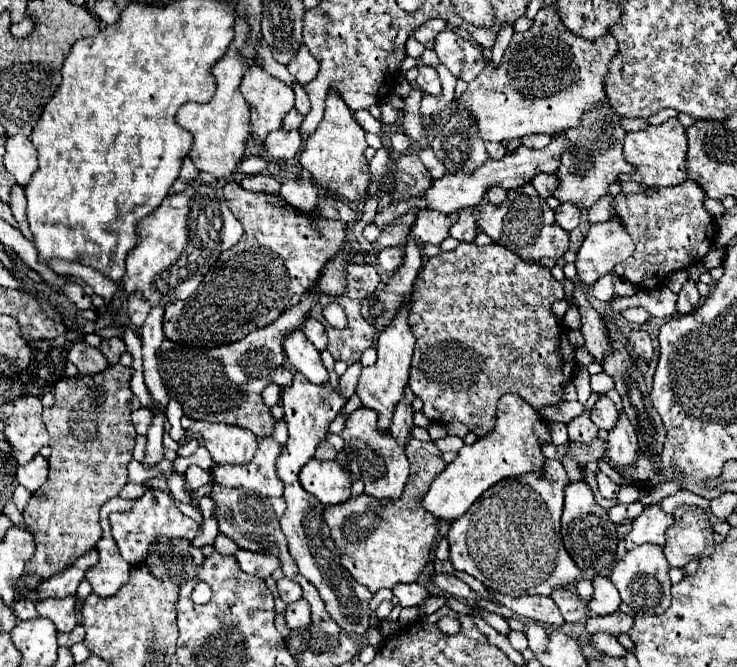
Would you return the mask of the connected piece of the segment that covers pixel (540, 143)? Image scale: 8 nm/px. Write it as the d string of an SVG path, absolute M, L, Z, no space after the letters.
M535 134L535 136L521 138L523 146L529 146L529 148L545 148L551 140L553 140L553 136L547 136L547 134Z

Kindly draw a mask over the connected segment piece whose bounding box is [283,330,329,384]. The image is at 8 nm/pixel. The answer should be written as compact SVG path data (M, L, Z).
M301 330L291 332L283 338L283 350L293 368L307 376L313 384L323 384L329 380L329 374L319 358L319 350L305 338Z

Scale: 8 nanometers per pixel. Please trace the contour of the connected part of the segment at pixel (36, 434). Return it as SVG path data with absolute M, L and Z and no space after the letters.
M19 396L13 402L13 414L5 420L5 440L13 448L19 466L31 462L35 454L49 444L47 428L41 420L43 404L37 396Z

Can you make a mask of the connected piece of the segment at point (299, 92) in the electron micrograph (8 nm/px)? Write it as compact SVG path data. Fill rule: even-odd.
M297 84L295 88L295 110L299 112L299 114L307 114L309 112L309 100L307 100L307 94L305 94L305 90L303 90L303 86L301 84Z

